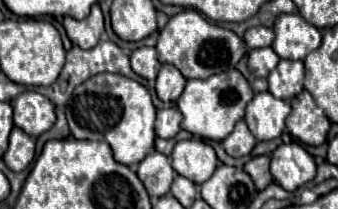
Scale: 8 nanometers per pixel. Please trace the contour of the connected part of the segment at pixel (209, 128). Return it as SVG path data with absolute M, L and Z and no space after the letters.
M231 68L227 72L219 72L215 76L209 76L205 80L187 80L187 86L177 102L177 108L183 116L181 128L195 136L205 138L205 140L221 142L233 132L233 126L239 120L243 120L245 106L253 96L255 94L253 94L249 82L235 68Z

